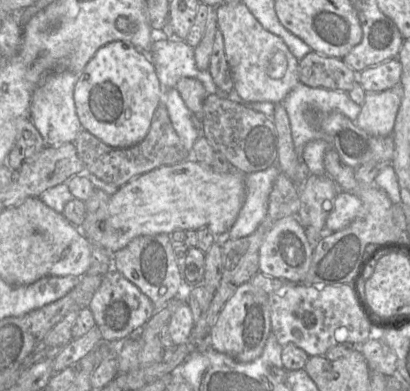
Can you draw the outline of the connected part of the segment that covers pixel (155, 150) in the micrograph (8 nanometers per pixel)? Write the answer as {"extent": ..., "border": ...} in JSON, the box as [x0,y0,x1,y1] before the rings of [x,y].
{"extent":[73,104,190,187],"border":[[[159,104],[152,117],[146,137],[138,144],[127,148],[114,148],[83,129],[73,142],[77,154],[85,166],[85,173],[91,173],[106,183],[122,187],[133,178],[161,166],[181,163],[190,158],[174,130],[164,105]]]}

